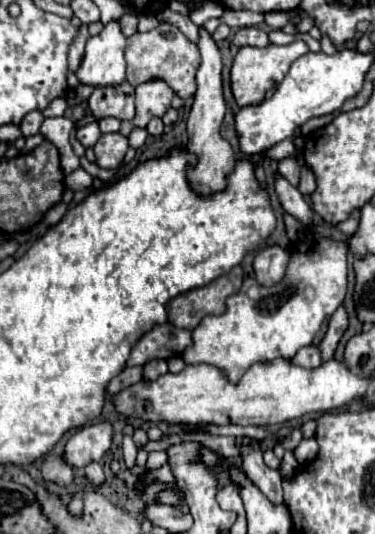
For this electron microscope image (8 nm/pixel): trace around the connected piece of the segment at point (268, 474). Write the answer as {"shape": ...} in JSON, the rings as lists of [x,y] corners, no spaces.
{"shape":[[[242,444],[238,446],[242,468],[246,476],[260,488],[260,492],[274,504],[282,504],[282,476],[278,470],[270,470],[262,460],[262,450],[258,444]]]}

